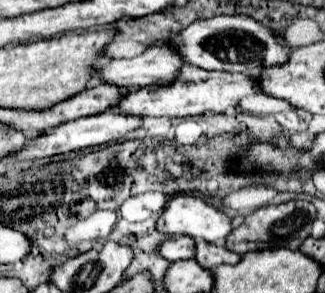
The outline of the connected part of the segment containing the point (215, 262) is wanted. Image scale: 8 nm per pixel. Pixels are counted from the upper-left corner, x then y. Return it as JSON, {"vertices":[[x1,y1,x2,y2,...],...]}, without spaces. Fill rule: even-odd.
{"vertices":[[196,239,196,261,200,267,204,269,214,269,222,263,238,263,240,255,228,251,224,245,212,245,212,243,204,243,204,239]]}

